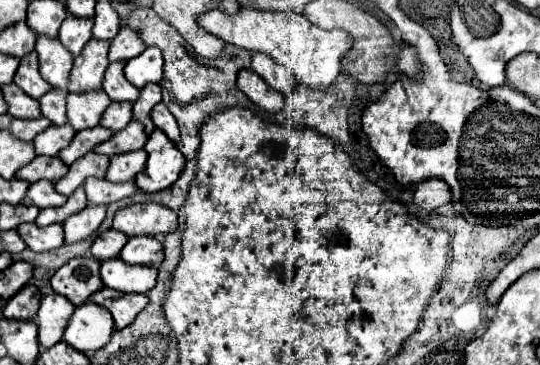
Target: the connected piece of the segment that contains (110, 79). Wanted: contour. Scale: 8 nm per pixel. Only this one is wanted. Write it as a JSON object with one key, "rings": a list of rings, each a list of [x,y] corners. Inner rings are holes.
{"rings":[[[115,61],[107,67],[103,79],[103,91],[109,95],[111,101],[135,101],[139,97],[139,89],[133,87],[123,75],[123,61]]]}

